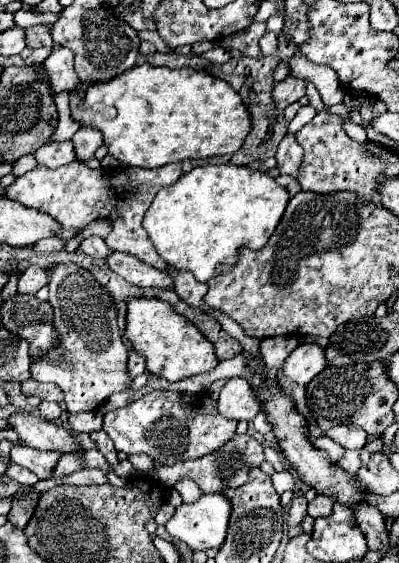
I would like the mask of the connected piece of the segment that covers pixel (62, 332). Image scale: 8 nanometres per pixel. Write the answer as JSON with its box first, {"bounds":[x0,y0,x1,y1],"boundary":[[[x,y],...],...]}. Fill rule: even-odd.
{"bounds":[30,263,132,413],"boundary":[[[58,263],[48,269],[48,303],[54,307],[54,327],[64,347],[64,359],[36,359],[30,365],[32,379],[52,381],[62,389],[64,403],[70,413],[94,411],[110,395],[130,387],[132,379],[126,371],[128,349],[116,325],[112,297],[94,281],[94,277],[76,263]]]}

